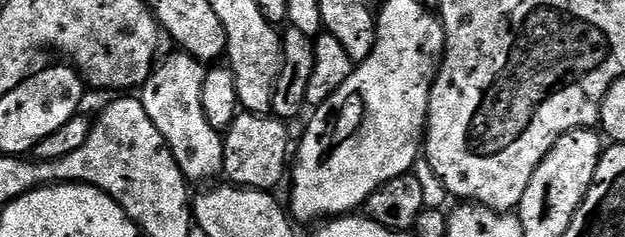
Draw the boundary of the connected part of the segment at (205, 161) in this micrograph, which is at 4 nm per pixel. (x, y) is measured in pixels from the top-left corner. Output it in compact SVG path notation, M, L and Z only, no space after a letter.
M174 52L152 68L137 96L145 107L145 115L149 115L149 119L153 119L153 127L161 131L173 159L177 159L177 167L181 167L188 182L218 178L223 171L223 139L220 130L205 119L205 111L201 107L204 66L187 53Z

